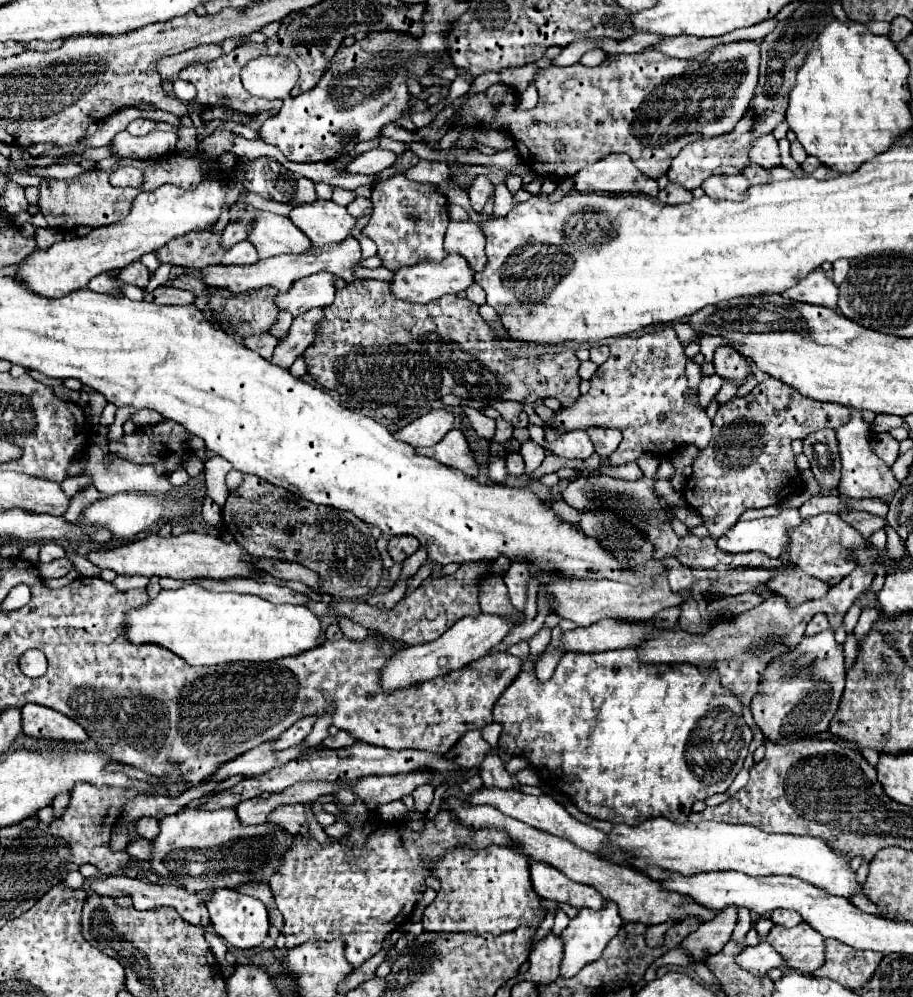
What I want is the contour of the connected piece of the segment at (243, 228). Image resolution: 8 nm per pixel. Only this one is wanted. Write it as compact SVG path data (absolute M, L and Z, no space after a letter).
M245 214L241 222L229 224L229 226L221 232L221 244L223 244L223 248L231 248L231 246L235 246L239 240L245 240L245 238L247 238L247 222L249 222L249 218L251 218L251 216Z

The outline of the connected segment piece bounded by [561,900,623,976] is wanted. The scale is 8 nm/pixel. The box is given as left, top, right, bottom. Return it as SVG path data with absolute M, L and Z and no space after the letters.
M605 900L601 910L581 908L579 914L575 918L571 918L569 926L563 930L565 954L563 954L563 962L561 962L561 976L573 976L575 972L581 970L583 964L593 962L595 958L599 958L599 954L605 950L605 946L619 932L621 926L623 926L623 920L621 920L621 916L617 912L615 902L611 902L611 900Z

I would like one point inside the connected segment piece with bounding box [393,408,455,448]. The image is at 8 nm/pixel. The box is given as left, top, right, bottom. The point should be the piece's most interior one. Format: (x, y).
(428, 429)

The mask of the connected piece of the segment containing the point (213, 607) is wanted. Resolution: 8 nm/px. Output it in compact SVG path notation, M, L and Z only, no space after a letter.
M185 582L179 590L161 590L157 598L139 610L133 610L127 618L127 636L135 644L153 642L177 656L181 656L191 666L211 666L227 662L267 662L287 656L299 656L321 644L321 620L305 606L295 604L273 604L261 596L235 594L235 592L209 592L193 582Z

